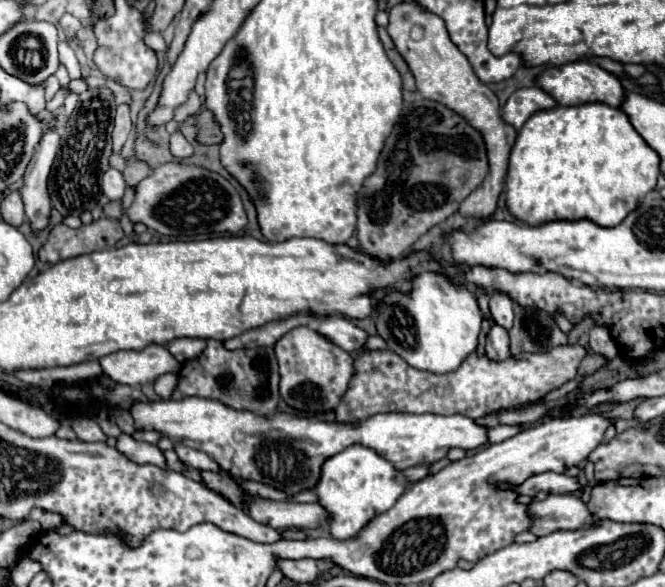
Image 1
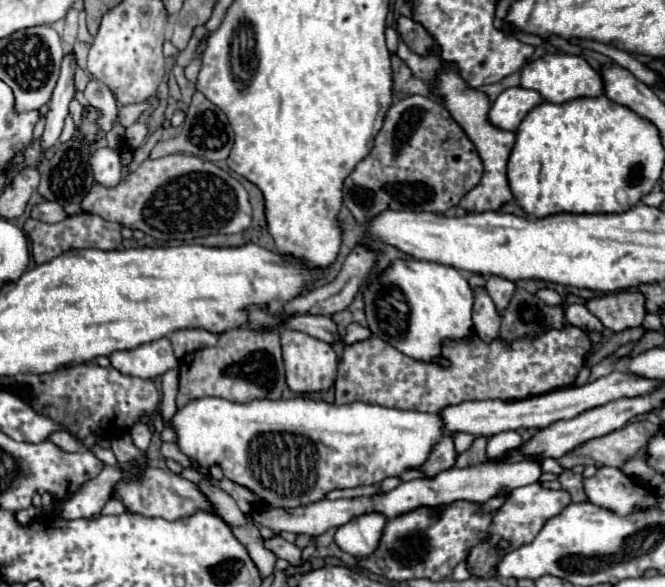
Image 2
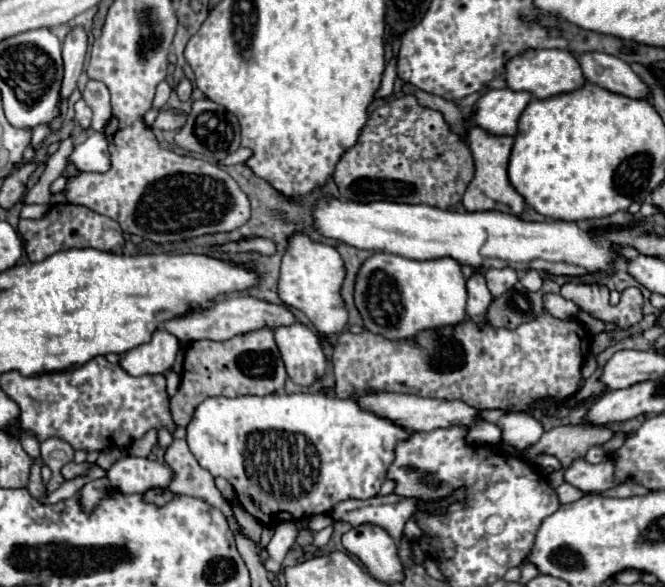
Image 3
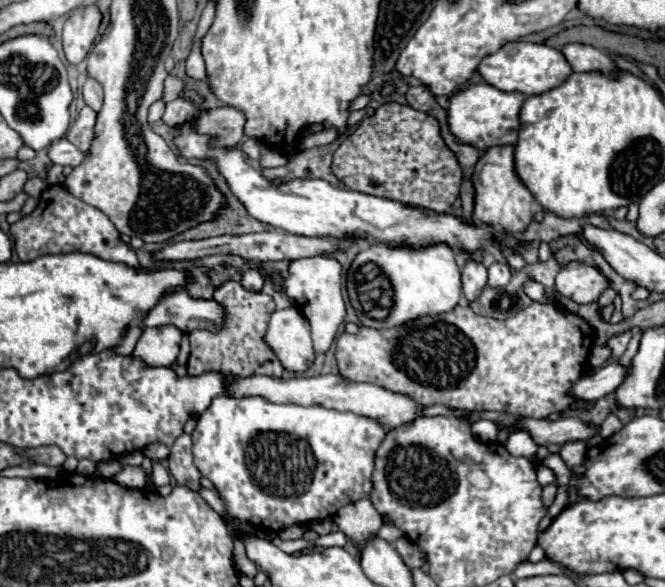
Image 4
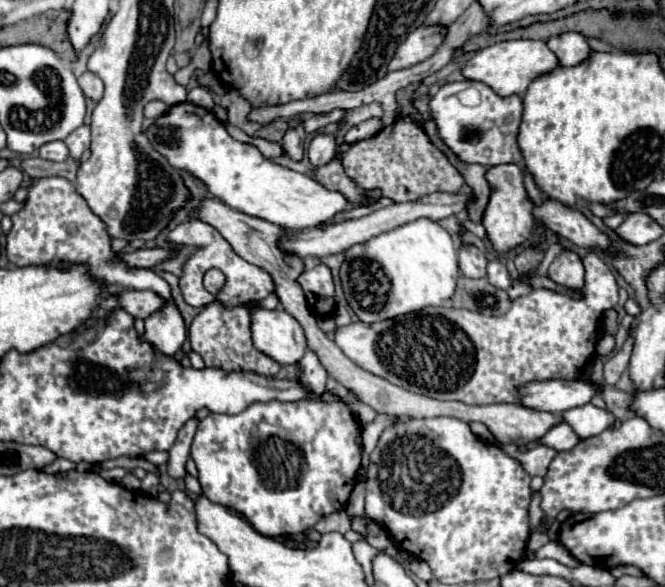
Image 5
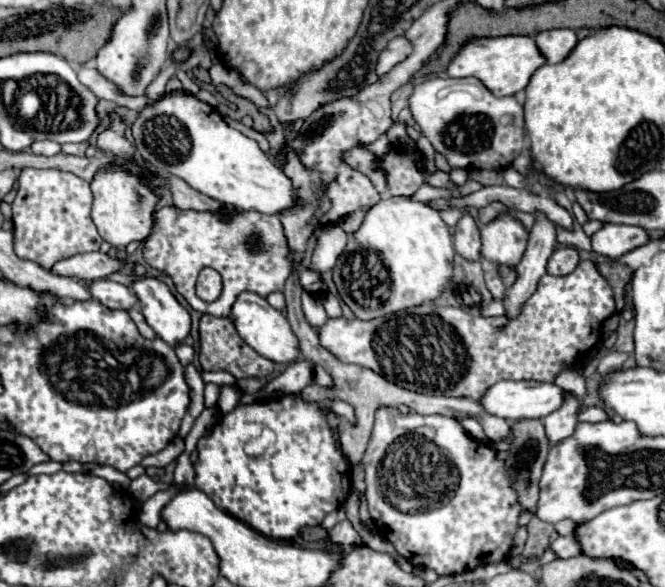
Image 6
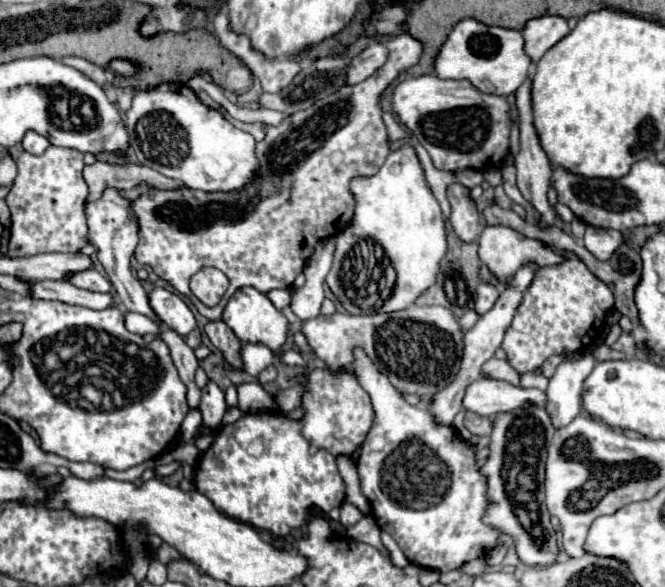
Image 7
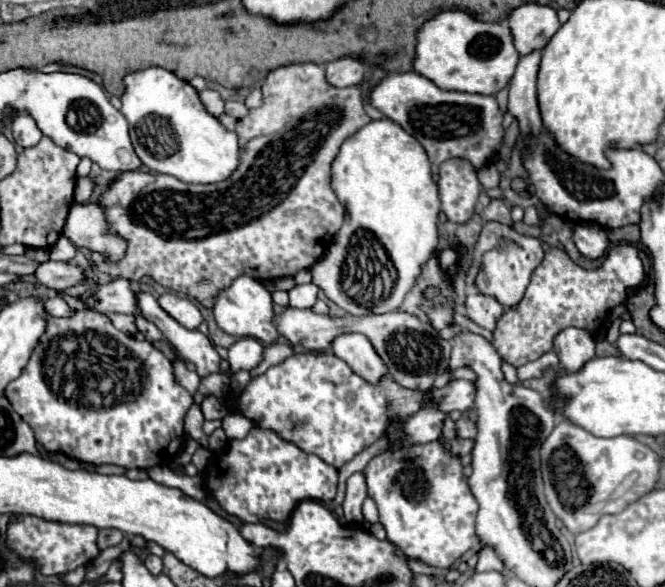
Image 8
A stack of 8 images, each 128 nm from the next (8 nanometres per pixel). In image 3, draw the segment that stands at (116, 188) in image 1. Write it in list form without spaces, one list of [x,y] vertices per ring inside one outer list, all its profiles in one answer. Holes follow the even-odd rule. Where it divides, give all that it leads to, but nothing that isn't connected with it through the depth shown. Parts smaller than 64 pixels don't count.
[[[90,132],[82,144],[74,146],[74,152],[68,156],[68,162],[82,172],[106,172],[110,168],[110,158],[104,134]]]

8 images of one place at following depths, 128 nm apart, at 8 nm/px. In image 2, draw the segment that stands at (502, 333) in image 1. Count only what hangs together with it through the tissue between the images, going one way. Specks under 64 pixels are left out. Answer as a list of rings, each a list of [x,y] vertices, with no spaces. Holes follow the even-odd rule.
[[[486,288],[474,290],[472,322],[474,322],[474,332],[486,342],[494,340],[500,332],[500,314],[498,314],[496,306],[492,304],[492,298],[488,296]]]

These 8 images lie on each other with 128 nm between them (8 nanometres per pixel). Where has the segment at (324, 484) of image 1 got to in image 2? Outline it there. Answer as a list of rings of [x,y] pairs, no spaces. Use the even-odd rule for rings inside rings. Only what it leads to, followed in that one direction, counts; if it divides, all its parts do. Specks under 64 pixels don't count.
[[[378,512],[362,514],[340,526],[334,540],[346,554],[352,554],[356,558],[370,556],[376,550],[376,540],[380,540],[380,532],[384,532],[384,524],[386,518]]]

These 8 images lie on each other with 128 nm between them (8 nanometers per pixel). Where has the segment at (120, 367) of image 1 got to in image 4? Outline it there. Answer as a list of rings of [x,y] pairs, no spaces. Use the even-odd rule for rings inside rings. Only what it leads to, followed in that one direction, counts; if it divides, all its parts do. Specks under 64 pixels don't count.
[[[176,326],[144,328],[134,356],[142,358],[148,366],[172,366],[180,350],[182,332]]]

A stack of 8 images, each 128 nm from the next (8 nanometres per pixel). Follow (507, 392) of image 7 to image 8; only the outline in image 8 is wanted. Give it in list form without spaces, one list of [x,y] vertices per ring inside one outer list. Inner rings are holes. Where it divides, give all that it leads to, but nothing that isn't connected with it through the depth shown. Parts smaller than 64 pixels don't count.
[[[292,354],[284,362],[268,368],[264,374],[250,378],[250,382],[244,386],[244,390],[236,396],[234,412],[252,420],[256,428],[272,430],[282,440],[288,440],[290,444],[296,444],[300,450],[318,456],[326,464],[340,468],[342,464],[350,462],[356,454],[360,454],[364,448],[374,444],[392,424],[392,418],[410,418],[414,412],[418,412],[426,402],[432,402],[442,412],[452,410],[470,410],[474,400],[474,384],[470,380],[448,380],[442,388],[428,388],[424,392],[416,392],[412,388],[400,388],[392,376],[384,374],[376,384],[366,382],[362,376],[358,376],[344,360],[336,358],[334,354]]]

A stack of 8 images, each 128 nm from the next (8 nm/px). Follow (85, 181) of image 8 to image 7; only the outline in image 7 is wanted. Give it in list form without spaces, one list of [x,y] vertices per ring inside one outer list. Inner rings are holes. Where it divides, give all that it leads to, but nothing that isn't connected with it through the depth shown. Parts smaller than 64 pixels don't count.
[[[106,162],[84,166],[84,180],[88,184],[88,202],[98,200],[104,188],[134,188],[140,182],[162,190],[182,188],[176,180],[166,178],[148,166],[110,166]]]

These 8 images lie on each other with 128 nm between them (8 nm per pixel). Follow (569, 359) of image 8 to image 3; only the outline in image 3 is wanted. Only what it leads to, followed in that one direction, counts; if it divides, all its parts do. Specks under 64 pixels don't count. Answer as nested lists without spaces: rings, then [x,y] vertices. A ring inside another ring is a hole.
[[[576,458],[564,474],[564,480],[582,492],[602,492],[614,486],[614,464],[604,460],[600,464],[588,464],[584,458]]]

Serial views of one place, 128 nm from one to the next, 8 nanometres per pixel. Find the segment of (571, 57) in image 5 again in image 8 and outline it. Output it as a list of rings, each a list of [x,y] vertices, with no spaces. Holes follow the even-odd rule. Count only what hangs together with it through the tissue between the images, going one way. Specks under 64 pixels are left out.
[[[534,2],[514,8],[508,14],[506,22],[510,26],[514,48],[518,50],[518,54],[530,54],[532,50],[544,48],[560,28],[556,10]]]

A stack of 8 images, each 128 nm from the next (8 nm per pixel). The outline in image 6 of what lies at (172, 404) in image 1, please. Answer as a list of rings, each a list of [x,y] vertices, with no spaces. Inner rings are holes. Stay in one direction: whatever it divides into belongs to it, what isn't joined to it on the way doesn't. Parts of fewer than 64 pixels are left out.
[[[280,396],[268,402],[238,406],[230,414],[224,414],[210,434],[198,440],[194,488],[212,496],[218,508],[224,508],[224,512],[232,512],[232,516],[244,520],[244,524],[256,528],[260,534],[276,540],[290,540],[304,526],[318,526],[326,514],[340,508],[348,498],[352,468],[344,454],[336,448],[336,438],[338,436],[328,428],[326,416],[320,406],[304,402],[298,396]],[[264,428],[274,432],[276,442],[268,446],[260,456],[248,456],[244,452],[246,444],[260,438]]]

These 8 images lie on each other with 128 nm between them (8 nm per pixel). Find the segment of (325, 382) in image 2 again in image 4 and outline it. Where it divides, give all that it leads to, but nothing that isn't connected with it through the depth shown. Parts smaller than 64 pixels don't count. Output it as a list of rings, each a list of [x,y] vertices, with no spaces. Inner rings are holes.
[[[296,306],[272,314],[264,342],[274,350],[286,370],[304,372],[314,362],[310,324]]]

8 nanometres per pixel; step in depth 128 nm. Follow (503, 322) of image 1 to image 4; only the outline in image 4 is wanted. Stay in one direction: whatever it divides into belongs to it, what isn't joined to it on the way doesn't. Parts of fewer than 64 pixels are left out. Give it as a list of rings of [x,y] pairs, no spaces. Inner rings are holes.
[[[492,264],[488,268],[488,286],[502,288],[510,282],[510,276],[512,276],[512,270],[508,264]]]

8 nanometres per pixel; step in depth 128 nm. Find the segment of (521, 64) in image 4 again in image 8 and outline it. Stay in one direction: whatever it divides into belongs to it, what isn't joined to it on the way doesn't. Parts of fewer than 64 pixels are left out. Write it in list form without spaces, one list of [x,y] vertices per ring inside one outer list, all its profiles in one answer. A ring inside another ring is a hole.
[[[444,10],[418,28],[412,66],[442,90],[496,94],[508,86],[518,60],[506,22],[480,22],[462,10]]]

